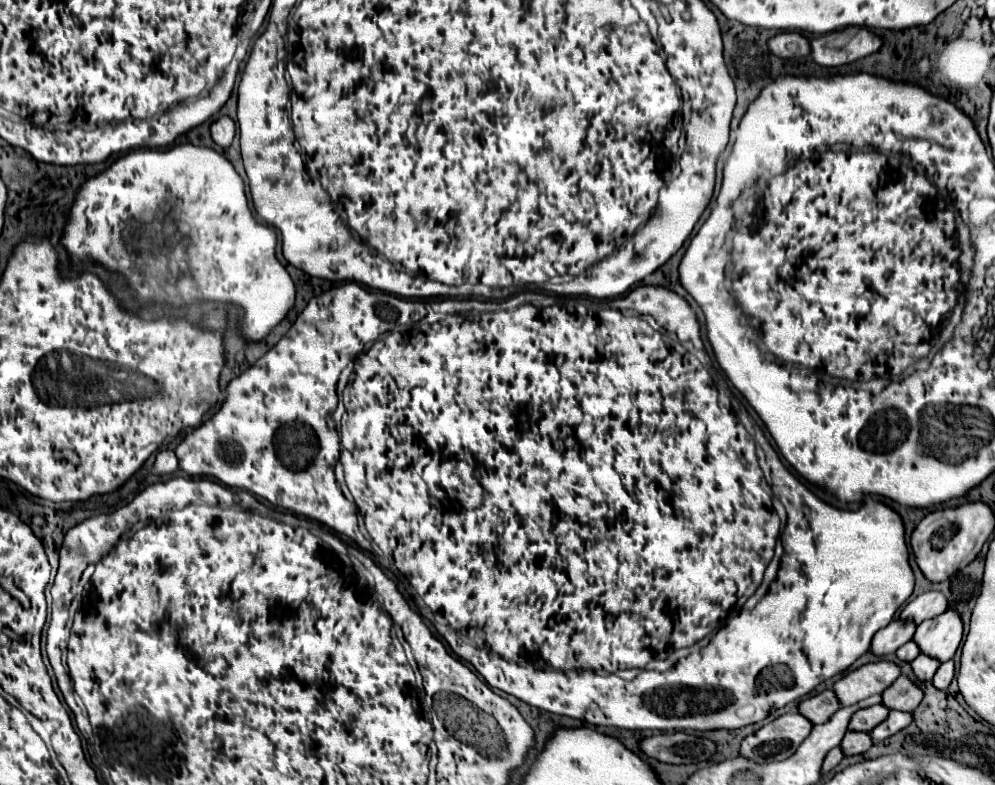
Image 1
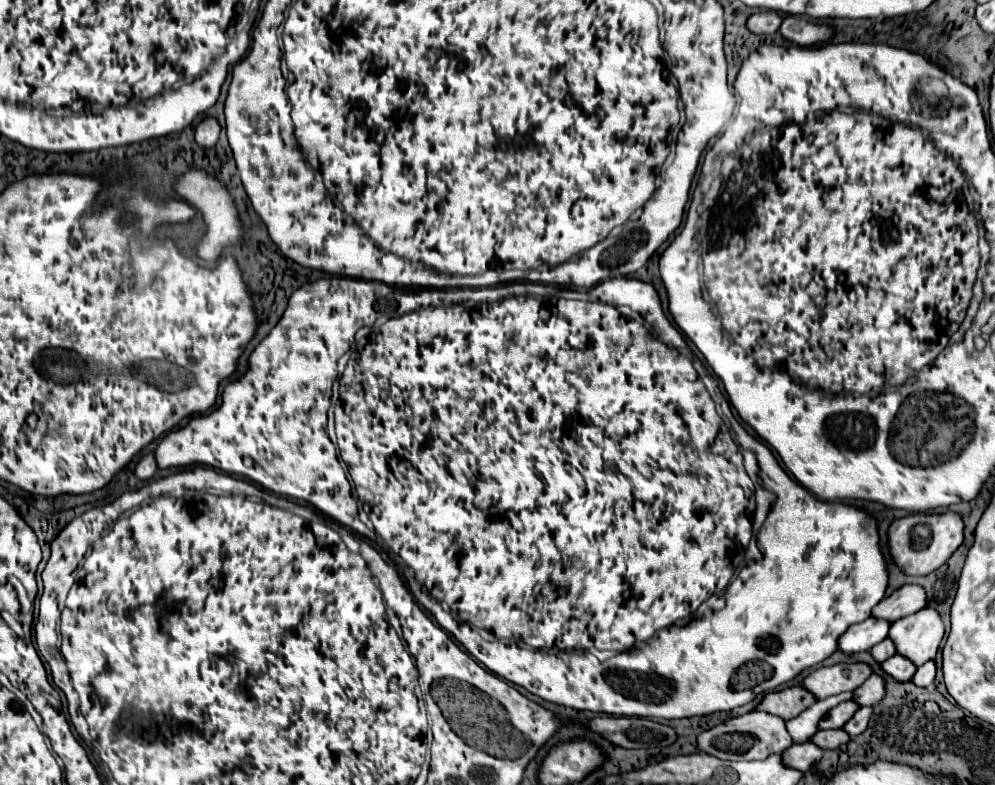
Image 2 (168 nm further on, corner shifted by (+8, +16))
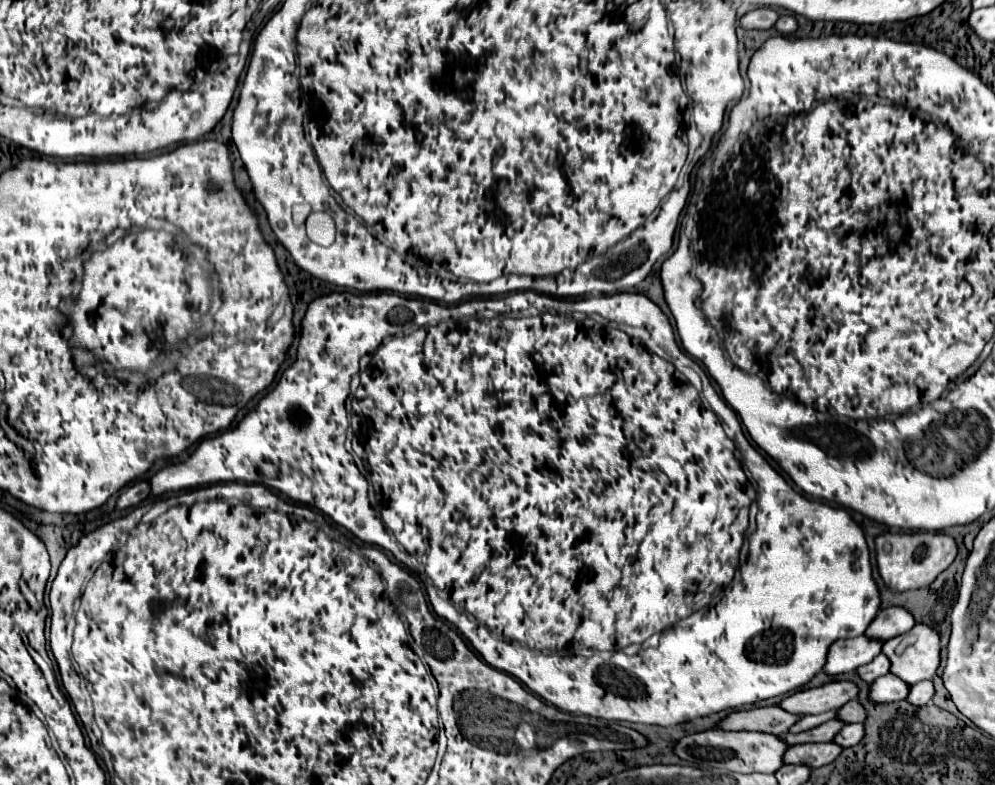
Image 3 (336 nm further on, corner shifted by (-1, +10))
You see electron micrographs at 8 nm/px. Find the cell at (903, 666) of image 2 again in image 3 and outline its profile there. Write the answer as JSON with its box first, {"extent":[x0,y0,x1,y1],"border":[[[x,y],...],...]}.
{"extent":[869,672,911,702],"border":[[[889,672],[871,684],[869,698],[875,702],[897,702],[909,696],[909,688],[911,686],[907,682],[903,682],[899,676]]]}

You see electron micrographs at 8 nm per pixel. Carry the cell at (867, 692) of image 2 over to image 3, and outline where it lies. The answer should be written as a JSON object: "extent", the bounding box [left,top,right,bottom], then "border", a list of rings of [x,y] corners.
{"extent":[839,700,867,724],"border":[[[851,700],[845,706],[839,708],[839,720],[851,724],[851,722],[865,722],[867,718],[867,710],[863,708],[863,704],[859,700]]]}

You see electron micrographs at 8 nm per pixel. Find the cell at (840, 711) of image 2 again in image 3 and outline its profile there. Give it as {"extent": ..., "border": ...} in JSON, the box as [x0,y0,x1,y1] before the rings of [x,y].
{"extent":[783,718,845,746],"border":[[[833,718],[813,730],[807,730],[801,734],[783,734],[783,738],[789,742],[789,746],[799,744],[799,742],[831,742],[843,726],[845,722],[837,722],[837,718]]]}

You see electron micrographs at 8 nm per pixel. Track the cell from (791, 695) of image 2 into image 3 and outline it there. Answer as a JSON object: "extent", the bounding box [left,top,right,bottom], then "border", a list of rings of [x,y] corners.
{"extent":[719,706,801,734],"border":[[[765,706],[765,708],[747,710],[747,712],[733,712],[719,722],[719,728],[785,734],[797,720],[801,720],[801,716],[789,714],[781,706]]]}

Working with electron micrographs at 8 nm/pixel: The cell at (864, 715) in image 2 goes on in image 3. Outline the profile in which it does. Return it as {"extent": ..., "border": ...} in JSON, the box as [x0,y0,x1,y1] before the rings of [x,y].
{"extent":[837,724,865,748],"border":[[[845,724],[845,728],[841,728],[841,732],[837,734],[837,744],[841,744],[843,748],[855,746],[857,742],[861,742],[861,738],[865,736],[865,724]]]}

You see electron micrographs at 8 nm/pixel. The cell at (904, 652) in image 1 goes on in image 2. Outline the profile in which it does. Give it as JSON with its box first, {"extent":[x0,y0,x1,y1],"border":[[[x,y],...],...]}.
{"extent":[870,638,896,664],"border":[[[886,638],[886,640],[882,640],[880,644],[876,644],[876,646],[870,650],[870,654],[872,654],[872,658],[874,658],[878,664],[882,664],[884,660],[888,660],[890,656],[896,654],[894,642],[892,642],[890,638]]]}

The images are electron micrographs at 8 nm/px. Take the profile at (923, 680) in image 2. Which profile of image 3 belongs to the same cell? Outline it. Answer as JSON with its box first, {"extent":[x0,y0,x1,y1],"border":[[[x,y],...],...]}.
{"extent":[909,680,935,706],"border":[[[925,680],[925,682],[917,682],[911,686],[911,692],[909,692],[909,702],[915,704],[915,706],[923,706],[927,702],[931,702],[935,694],[935,688],[933,688],[933,682],[931,680]]]}

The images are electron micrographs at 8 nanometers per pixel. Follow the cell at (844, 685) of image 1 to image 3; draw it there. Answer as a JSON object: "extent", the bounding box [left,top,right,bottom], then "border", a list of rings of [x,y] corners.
{"extent":[781,680,859,714],"border":[[[833,680],[819,688],[799,690],[791,696],[787,696],[781,706],[791,714],[821,714],[833,708],[841,708],[849,700],[859,696],[859,686],[849,680]]]}

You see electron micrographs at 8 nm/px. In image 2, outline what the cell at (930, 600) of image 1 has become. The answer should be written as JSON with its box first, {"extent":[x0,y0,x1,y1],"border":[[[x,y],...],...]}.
{"extent":[872,584,926,624],"border":[[[906,584],[906,586],[898,588],[894,594],[880,600],[880,604],[872,610],[872,616],[892,624],[904,616],[910,616],[910,614],[922,610],[924,606],[926,606],[924,588],[920,588],[916,584]]]}

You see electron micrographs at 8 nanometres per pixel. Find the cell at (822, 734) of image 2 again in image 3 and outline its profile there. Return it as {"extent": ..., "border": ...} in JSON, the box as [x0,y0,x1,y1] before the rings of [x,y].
{"extent":[785,742,843,768],"border":[[[835,742],[795,744],[795,746],[789,746],[785,754],[785,764],[807,764],[811,768],[819,768],[819,766],[831,764],[841,752],[843,752],[843,746]]]}

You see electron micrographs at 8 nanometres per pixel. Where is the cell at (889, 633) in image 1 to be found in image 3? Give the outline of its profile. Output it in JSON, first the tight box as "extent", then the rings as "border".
{"extent":[825,636,883,674],"border":[[[857,636],[849,640],[837,640],[833,642],[833,648],[829,648],[829,658],[825,672],[827,674],[843,674],[851,672],[867,662],[871,662],[875,656],[881,654],[883,642],[869,636]]]}

